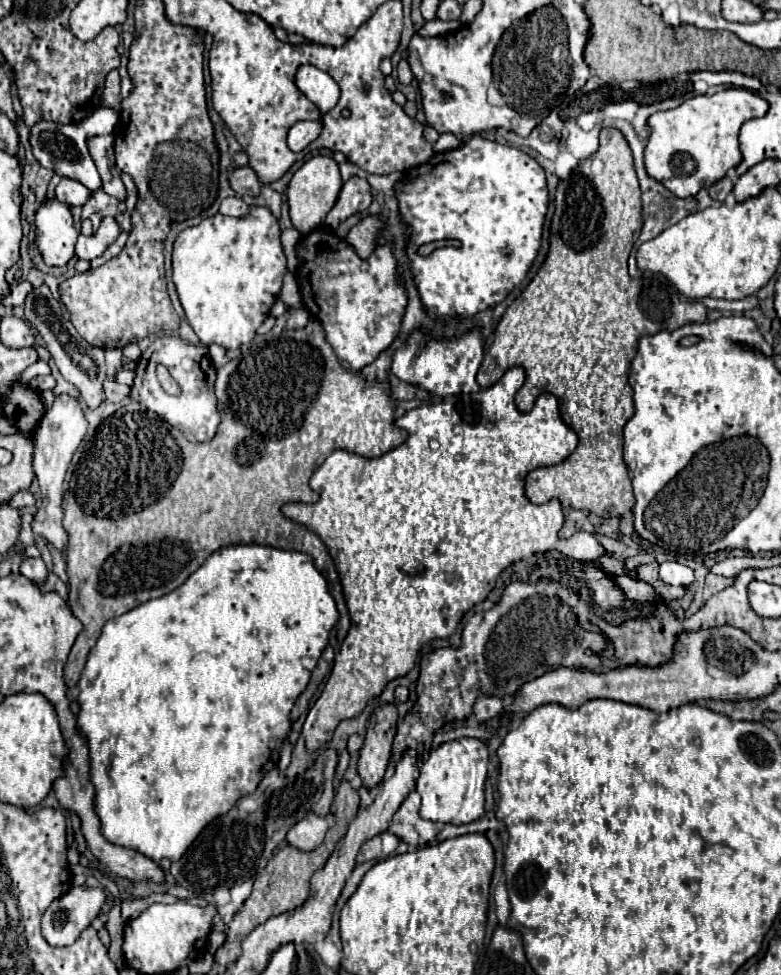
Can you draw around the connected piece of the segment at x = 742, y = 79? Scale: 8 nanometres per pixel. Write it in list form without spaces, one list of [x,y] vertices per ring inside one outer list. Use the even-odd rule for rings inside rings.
[[[695,72],[690,74],[690,80],[692,82],[704,80],[710,86],[712,84],[730,84],[730,86],[738,86],[738,88],[756,90],[756,92],[764,90],[764,86],[758,78],[746,76],[746,74],[740,74],[740,72]]]

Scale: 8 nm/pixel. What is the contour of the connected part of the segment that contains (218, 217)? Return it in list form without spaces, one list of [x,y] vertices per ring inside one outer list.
[[[250,206],[248,216],[230,218],[224,214],[214,214],[204,218],[198,226],[186,228],[174,240],[172,250],[172,280],[180,304],[192,330],[198,334],[202,344],[218,344],[226,350],[236,350],[242,344],[250,342],[258,326],[270,314],[286,274],[286,256],[280,242],[278,218],[266,206]]]

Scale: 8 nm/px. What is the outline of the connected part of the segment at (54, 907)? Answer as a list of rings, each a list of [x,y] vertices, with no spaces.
[[[72,886],[64,896],[54,900],[44,916],[42,916],[42,936],[50,946],[70,946],[86,926],[98,916],[102,904],[106,900],[106,892],[102,888],[86,888],[86,886]]]

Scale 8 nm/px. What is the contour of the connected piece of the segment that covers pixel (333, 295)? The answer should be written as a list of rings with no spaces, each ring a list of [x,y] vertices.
[[[318,228],[302,238],[298,254],[302,258],[298,280],[304,306],[322,322],[340,364],[350,372],[362,370],[392,344],[406,308],[406,290],[396,282],[398,270],[390,246],[380,246],[368,260],[362,260],[348,242]]]

